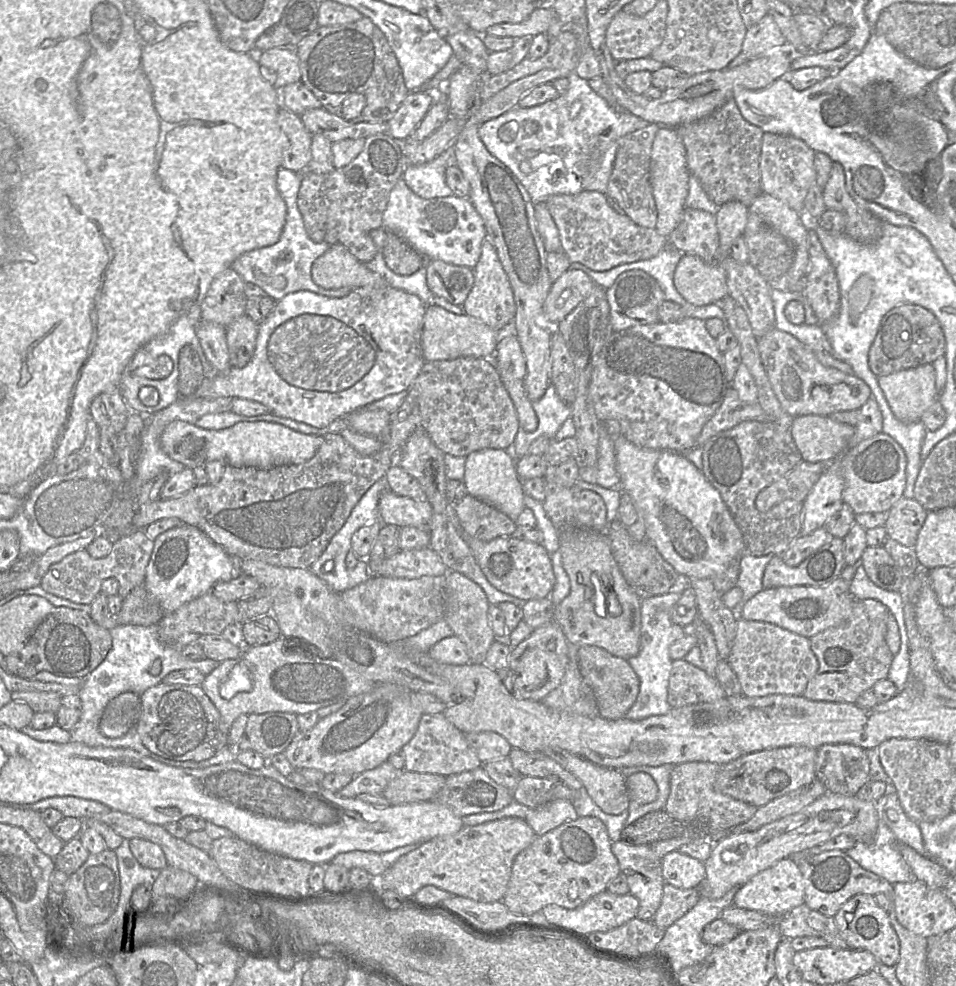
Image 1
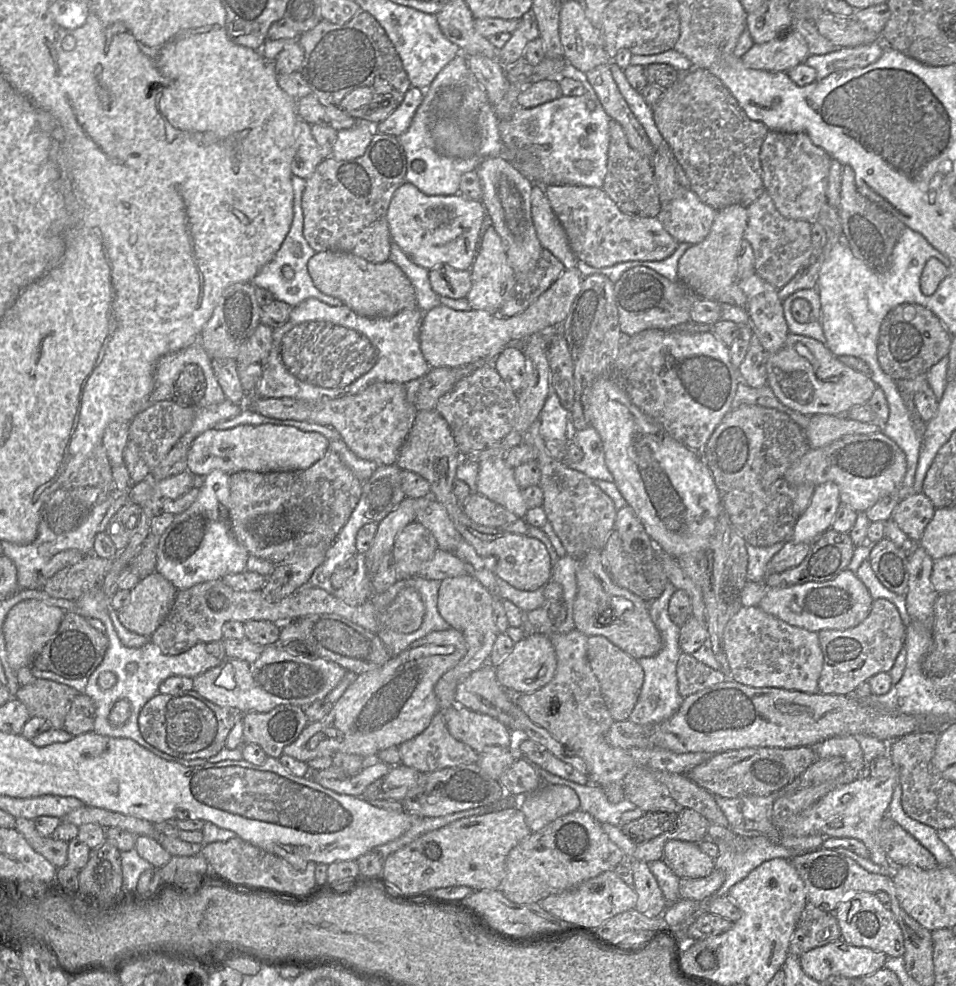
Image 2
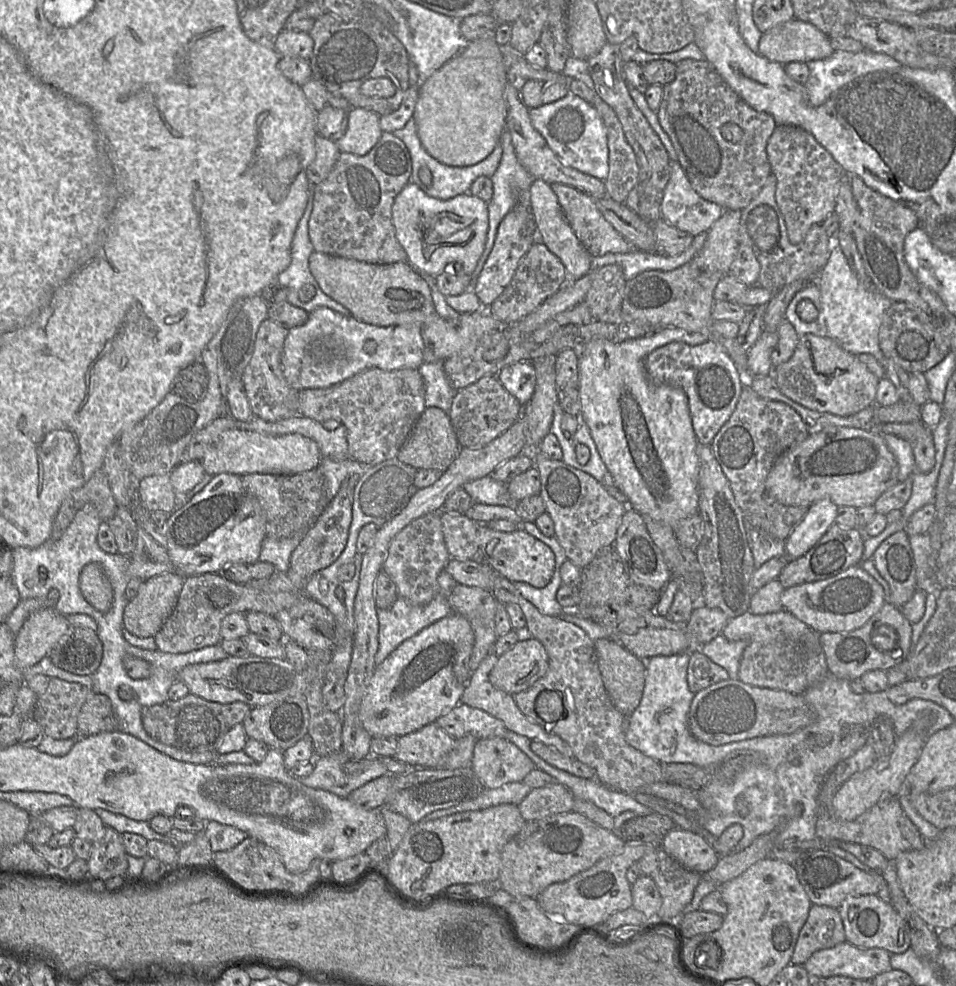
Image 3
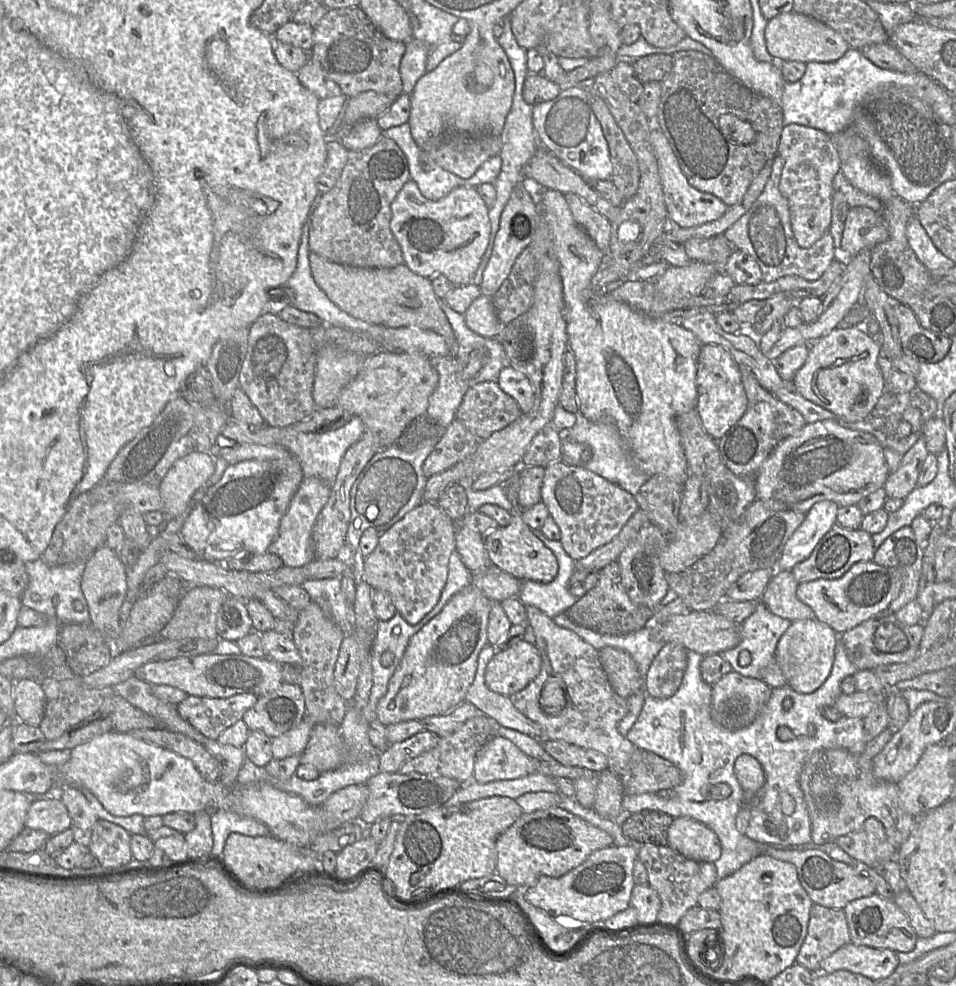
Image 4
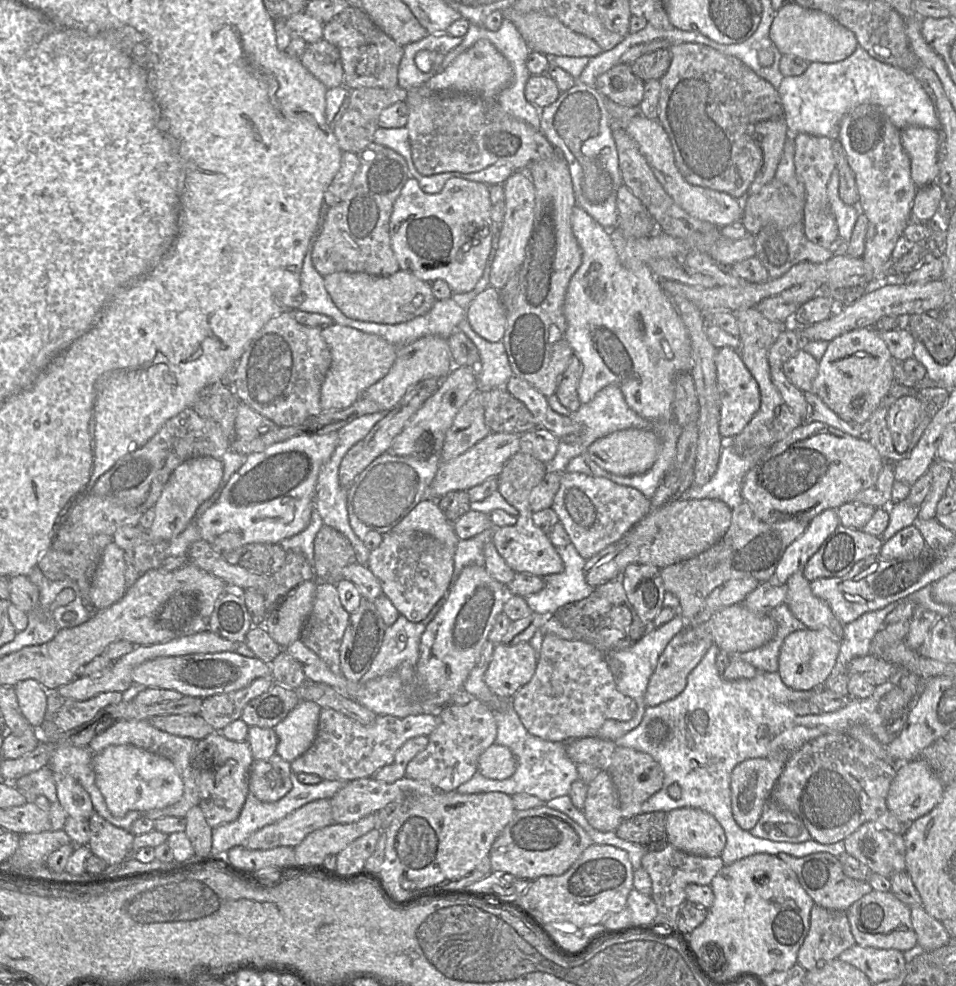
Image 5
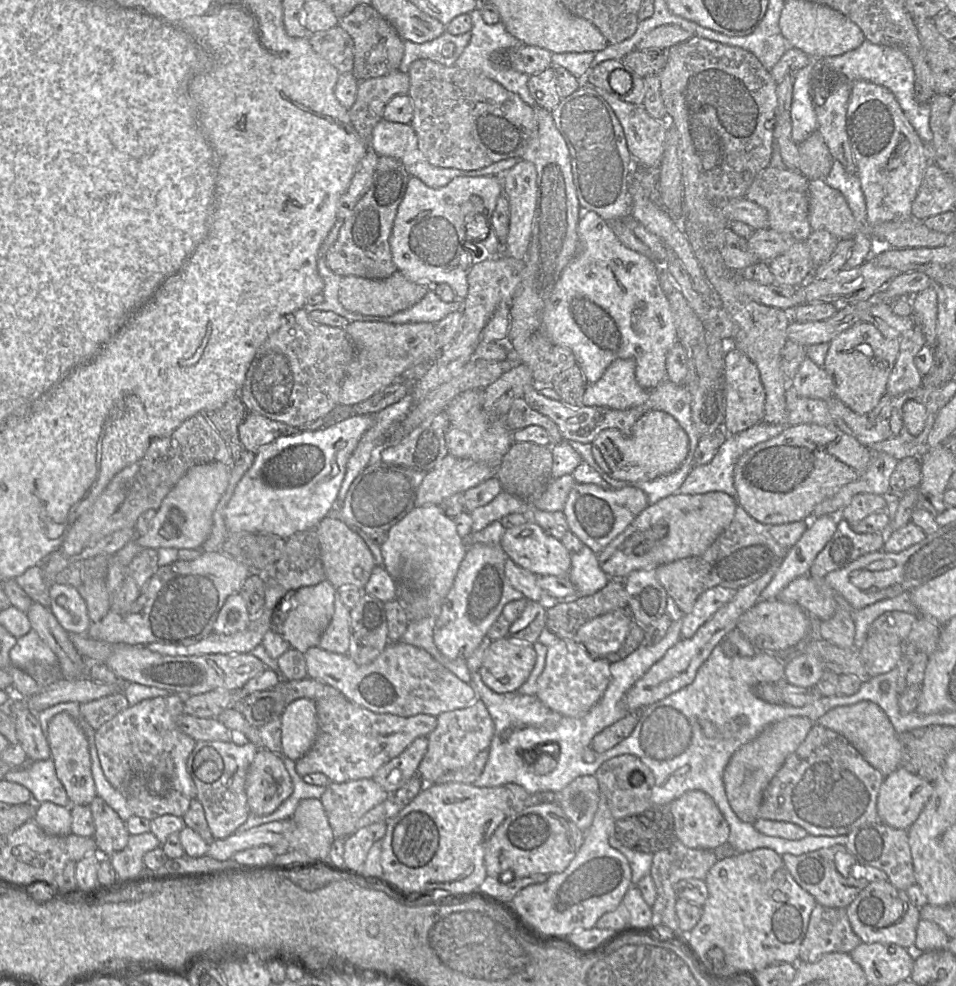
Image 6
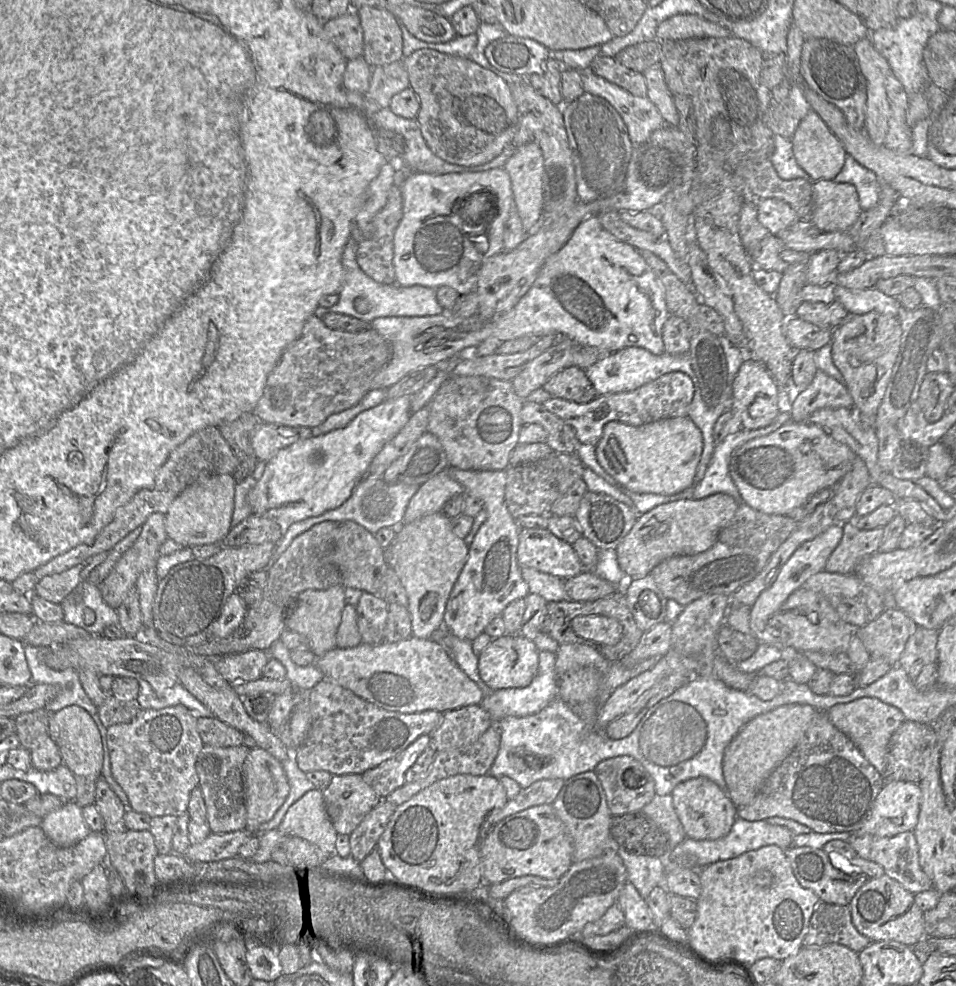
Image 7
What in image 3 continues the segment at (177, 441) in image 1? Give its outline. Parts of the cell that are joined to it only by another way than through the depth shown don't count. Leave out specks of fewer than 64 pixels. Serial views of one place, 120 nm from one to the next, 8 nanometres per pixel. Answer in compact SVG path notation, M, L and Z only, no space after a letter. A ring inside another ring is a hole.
M236 428L222 433L200 462L206 474L243 476L250 473L296 474L316 468L321 459L317 443L303 435L269 435Z

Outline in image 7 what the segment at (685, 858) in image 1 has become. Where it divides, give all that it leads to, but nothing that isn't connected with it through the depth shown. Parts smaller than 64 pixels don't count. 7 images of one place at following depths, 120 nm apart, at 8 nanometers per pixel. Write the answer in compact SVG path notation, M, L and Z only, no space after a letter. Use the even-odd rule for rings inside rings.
M704 776L688 779L677 784L671 792L673 807L683 826L686 838L694 840L716 840L731 829L737 808L726 791Z

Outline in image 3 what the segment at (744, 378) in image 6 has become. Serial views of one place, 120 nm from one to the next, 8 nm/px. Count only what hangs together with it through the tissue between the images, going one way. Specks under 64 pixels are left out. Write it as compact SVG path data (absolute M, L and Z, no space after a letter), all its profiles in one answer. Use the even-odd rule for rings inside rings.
M715 339L691 346L671 342L645 358L646 373L654 384L681 388L687 395L693 430L699 444L710 445L733 414L742 391L742 373Z

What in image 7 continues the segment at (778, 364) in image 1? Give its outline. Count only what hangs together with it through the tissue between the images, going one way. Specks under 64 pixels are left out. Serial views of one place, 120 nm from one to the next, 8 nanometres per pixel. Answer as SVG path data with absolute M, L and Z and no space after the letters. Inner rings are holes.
M869 312L850 315L834 329L831 340L832 360L844 378L853 398L854 409L864 418L875 418L900 352L902 327L898 317Z

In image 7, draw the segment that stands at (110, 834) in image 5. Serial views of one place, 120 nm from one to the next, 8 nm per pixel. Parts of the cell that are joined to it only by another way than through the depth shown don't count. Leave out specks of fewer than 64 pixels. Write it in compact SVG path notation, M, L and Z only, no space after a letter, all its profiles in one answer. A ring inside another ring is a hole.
M102 776L95 782L94 805L104 821L103 832L121 833L127 830L123 820L125 807Z

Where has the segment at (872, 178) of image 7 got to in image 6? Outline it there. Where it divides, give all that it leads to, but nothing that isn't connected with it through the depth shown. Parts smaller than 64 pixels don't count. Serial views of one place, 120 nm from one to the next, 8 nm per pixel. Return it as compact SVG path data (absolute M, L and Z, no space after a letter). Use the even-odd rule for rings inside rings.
M834 160L825 182L843 194L857 224L864 225L866 204L859 176L856 173L848 173L840 162Z

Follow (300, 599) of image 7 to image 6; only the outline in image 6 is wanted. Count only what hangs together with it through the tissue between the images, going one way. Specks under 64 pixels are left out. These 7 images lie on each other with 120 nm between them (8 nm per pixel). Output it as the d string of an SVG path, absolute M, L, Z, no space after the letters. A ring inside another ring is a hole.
M324 580L316 585L301 587L286 593L275 607L270 629L287 641L291 648L303 654L309 648L318 646L334 614L336 591L328 580Z

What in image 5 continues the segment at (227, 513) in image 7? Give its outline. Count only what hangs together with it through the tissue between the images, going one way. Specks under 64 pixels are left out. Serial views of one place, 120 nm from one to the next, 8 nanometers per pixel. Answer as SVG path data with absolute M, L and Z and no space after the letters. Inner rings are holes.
M202 456L181 463L171 474L155 506L155 519L150 528L122 526L113 535L113 542L126 551L143 543L171 541L183 532L195 517L201 504L208 500L219 487L223 477L223 463L220 458Z

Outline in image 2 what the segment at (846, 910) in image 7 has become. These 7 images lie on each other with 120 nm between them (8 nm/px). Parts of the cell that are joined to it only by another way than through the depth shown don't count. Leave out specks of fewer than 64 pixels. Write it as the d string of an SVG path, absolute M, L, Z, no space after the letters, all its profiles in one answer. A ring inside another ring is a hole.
M834 913L811 921L800 921L790 940L789 954L802 954L841 938L841 931Z

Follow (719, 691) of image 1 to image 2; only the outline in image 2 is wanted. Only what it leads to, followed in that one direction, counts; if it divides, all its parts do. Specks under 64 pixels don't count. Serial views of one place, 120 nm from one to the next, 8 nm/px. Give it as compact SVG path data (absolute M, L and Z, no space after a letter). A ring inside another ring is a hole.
M684 653L677 663L677 677L678 690L683 698L727 680L720 670L712 669L692 654Z

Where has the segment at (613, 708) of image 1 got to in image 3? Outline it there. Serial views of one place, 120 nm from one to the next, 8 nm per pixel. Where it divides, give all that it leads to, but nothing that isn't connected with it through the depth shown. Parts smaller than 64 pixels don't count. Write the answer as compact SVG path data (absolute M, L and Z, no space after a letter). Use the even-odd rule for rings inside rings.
M598 639L594 642L594 648L601 678L613 706L624 717L629 717L639 705L643 694L646 660L637 658L612 639Z

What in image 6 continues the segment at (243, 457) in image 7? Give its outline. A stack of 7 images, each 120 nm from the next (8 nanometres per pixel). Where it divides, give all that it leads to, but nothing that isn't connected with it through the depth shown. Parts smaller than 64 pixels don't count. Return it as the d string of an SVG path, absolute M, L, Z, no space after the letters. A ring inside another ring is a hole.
M236 396L228 400L221 407L204 413L225 440L235 462L239 460L244 450L239 439L238 428L248 412L240 397Z

